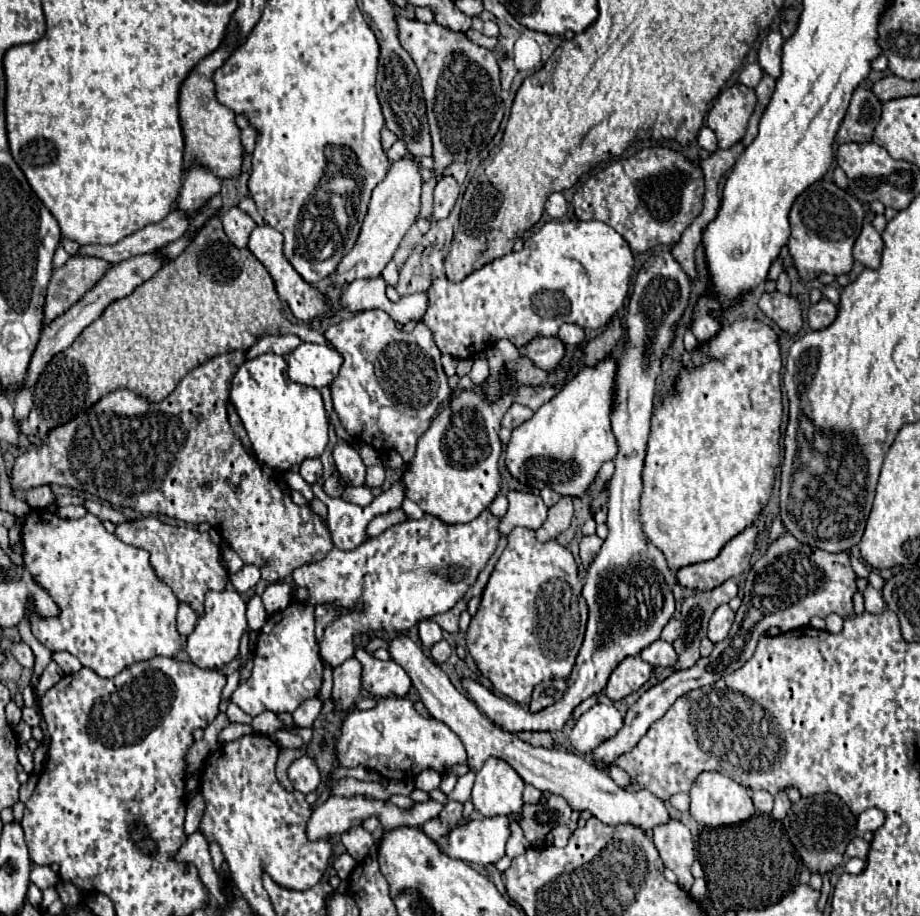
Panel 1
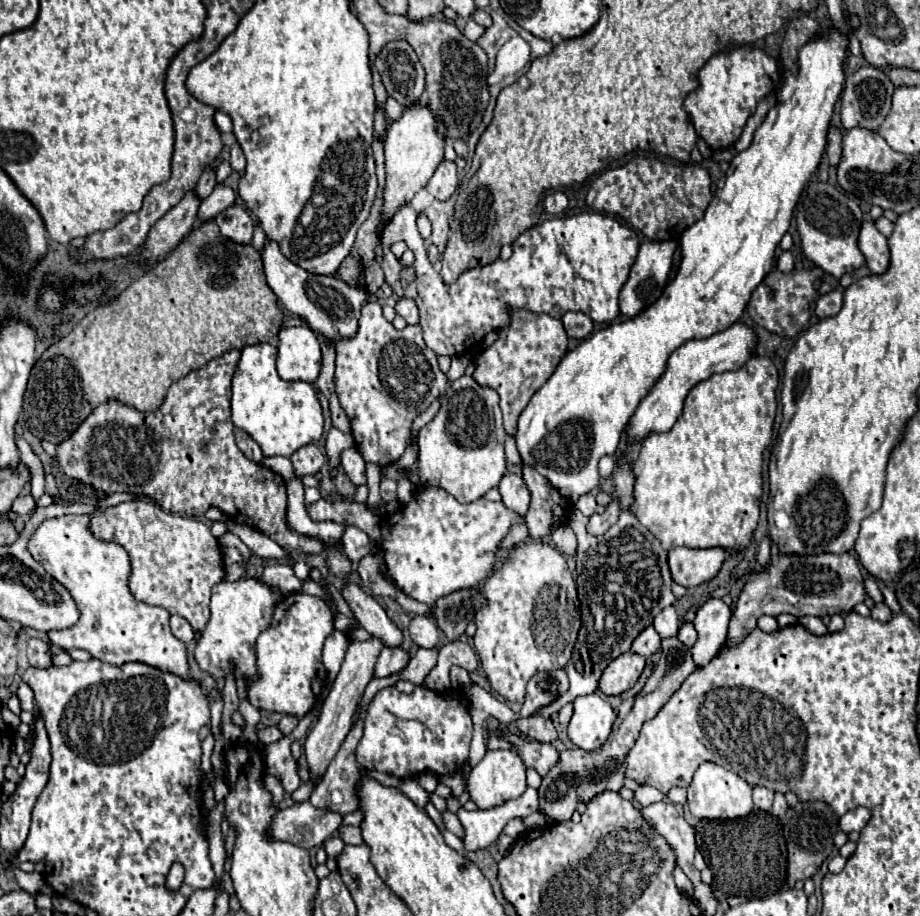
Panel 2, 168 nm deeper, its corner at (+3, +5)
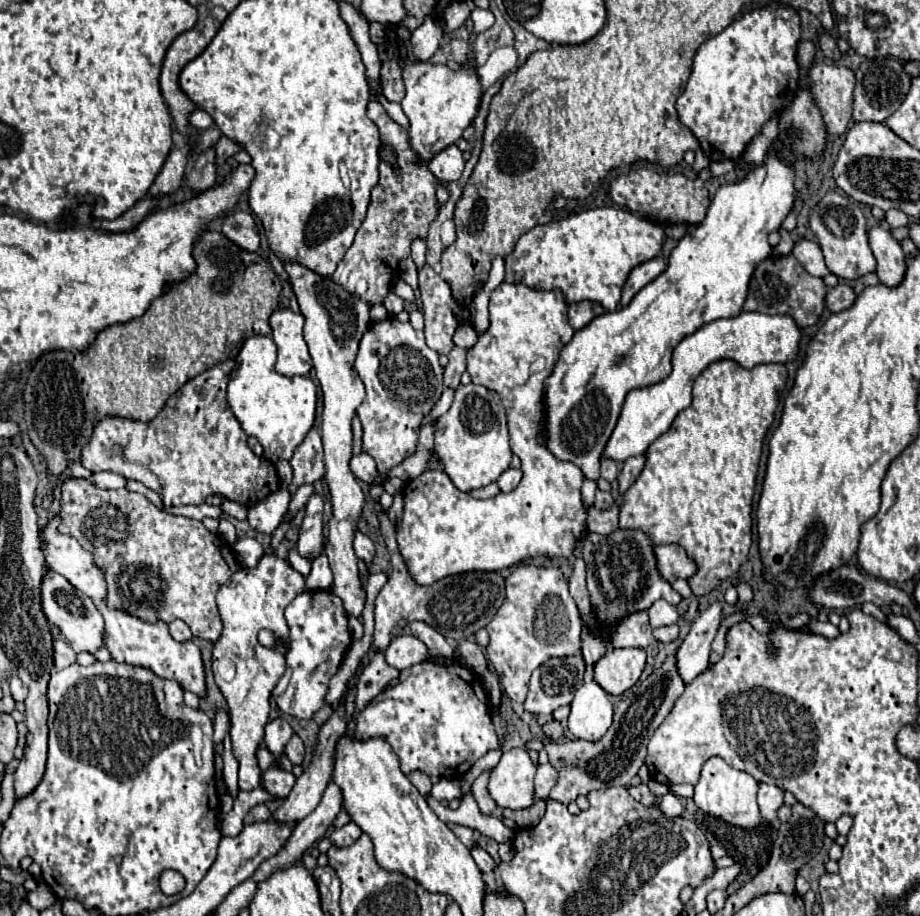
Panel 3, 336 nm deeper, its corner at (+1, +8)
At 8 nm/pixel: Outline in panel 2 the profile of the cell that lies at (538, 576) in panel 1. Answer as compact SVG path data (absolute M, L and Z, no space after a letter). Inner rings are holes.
M540 540L514 546L504 558L502 566L480 586L480 594L486 598L486 604L476 612L478 630L472 638L474 650L490 680L490 686L506 700L522 704L526 682L536 672L558 670L568 664L580 630L580 602L576 596L576 582L566 564L566 556L560 554L552 544Z

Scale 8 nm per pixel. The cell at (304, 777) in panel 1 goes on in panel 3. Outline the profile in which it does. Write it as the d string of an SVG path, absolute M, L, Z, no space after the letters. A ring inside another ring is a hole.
M266 769L262 773L264 789L278 799L288 797L288 793L294 787L294 781L296 781L296 777L290 771L284 771L284 769Z

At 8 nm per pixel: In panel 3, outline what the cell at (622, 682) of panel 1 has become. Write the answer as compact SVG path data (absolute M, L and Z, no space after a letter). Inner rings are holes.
M610 649L594 665L594 681L610 695L622 695L640 679L644 665L644 649Z

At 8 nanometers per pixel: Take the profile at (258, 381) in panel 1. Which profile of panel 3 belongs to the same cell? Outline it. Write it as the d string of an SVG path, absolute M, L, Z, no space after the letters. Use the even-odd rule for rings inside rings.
M254 335L244 341L236 367L228 381L228 405L232 407L242 429L256 437L264 447L264 457L272 463L290 459L296 447L304 441L306 433L314 425L316 415L316 385L310 377L284 377L276 373L276 343L272 337Z

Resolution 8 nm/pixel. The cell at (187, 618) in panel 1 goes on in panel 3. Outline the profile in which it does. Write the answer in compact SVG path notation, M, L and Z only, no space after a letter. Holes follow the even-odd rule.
M172 621L168 627L170 627L170 635L172 635L176 641L190 641L190 639L192 639L190 627L188 627L184 621Z

